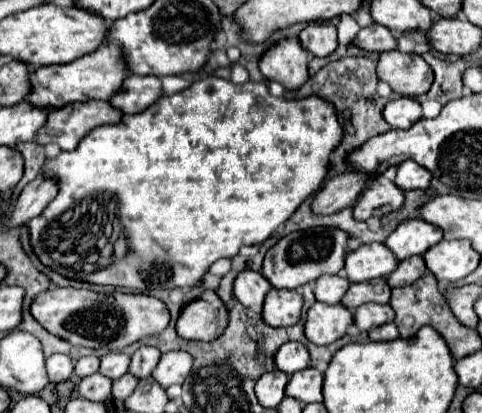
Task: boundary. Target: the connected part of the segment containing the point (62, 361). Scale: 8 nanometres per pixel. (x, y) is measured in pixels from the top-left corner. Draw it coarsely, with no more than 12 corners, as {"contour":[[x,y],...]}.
{"contour":[[51,355],[45,369],[51,383],[63,383],[73,375],[67,355]]}

